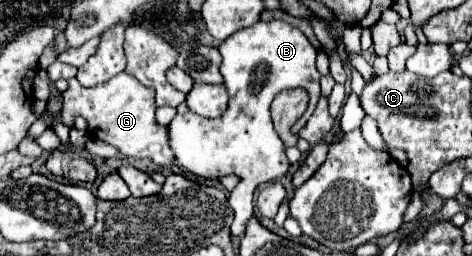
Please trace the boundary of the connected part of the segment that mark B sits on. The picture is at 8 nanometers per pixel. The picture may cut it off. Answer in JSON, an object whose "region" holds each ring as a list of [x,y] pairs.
{"region":[[[273,19],[269,23],[257,21],[245,27],[225,41],[219,43],[223,57],[221,75],[223,85],[229,93],[229,107],[217,119],[205,119],[195,113],[175,115],[169,123],[169,145],[175,153],[179,165],[203,179],[219,179],[221,175],[237,175],[240,182],[228,199],[234,211],[231,235],[239,237],[253,215],[253,191],[275,179],[281,179],[289,171],[289,161],[283,143],[271,121],[271,101],[283,89],[303,87],[309,91],[309,107],[303,117],[291,127],[291,131],[301,131],[307,119],[313,115],[319,101],[319,73],[315,69],[317,49],[307,41],[307,37],[293,25]]]}

